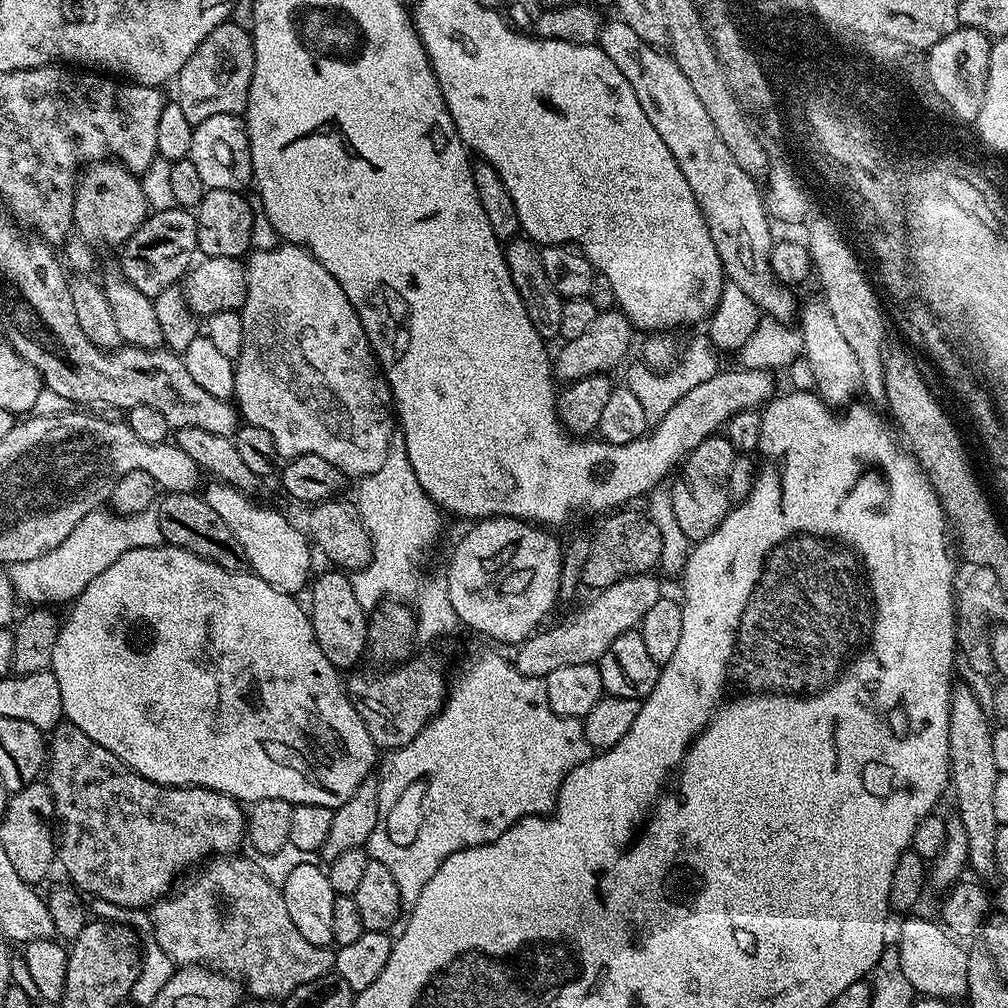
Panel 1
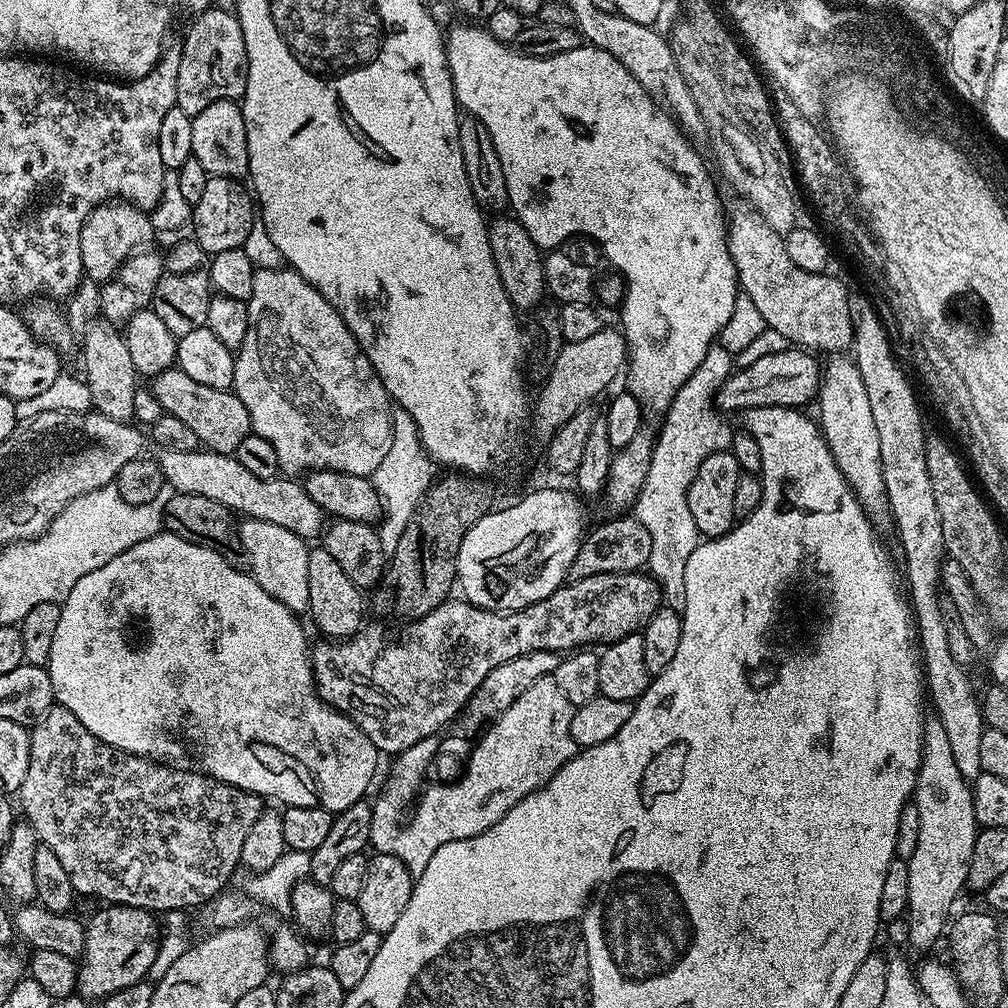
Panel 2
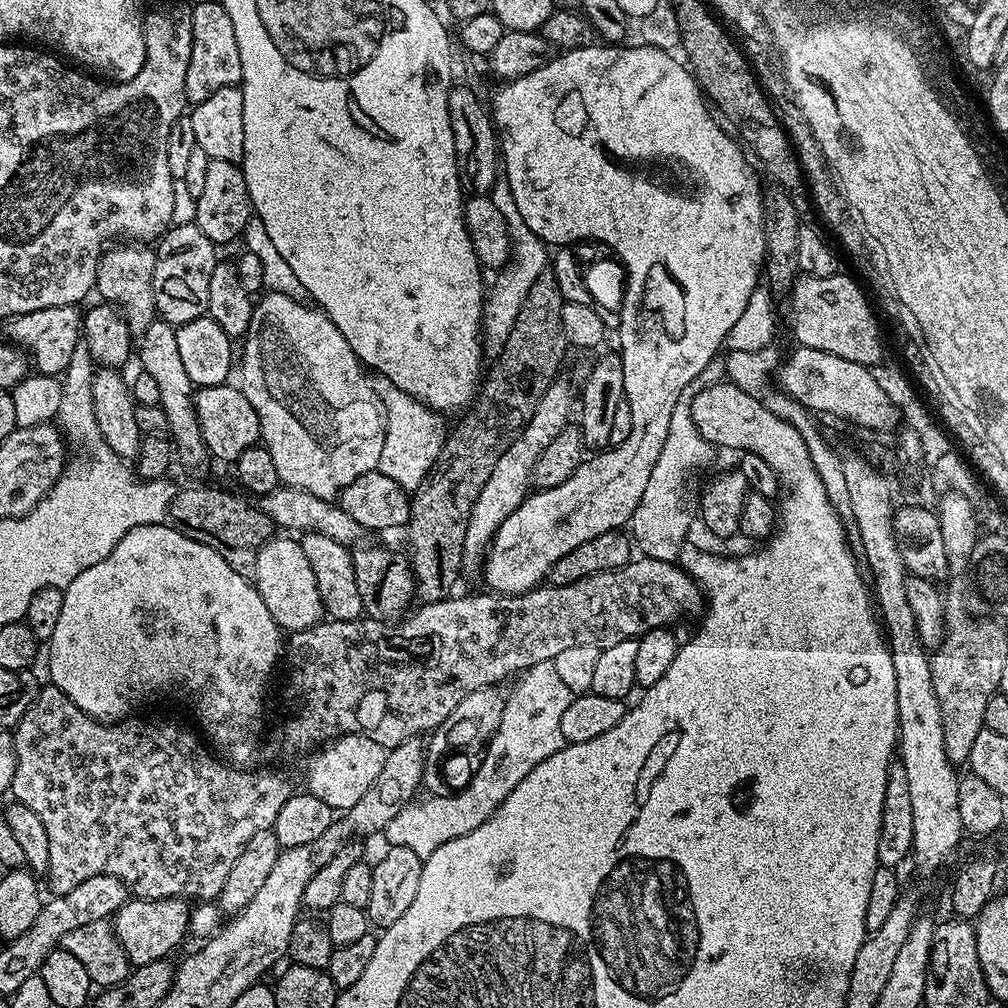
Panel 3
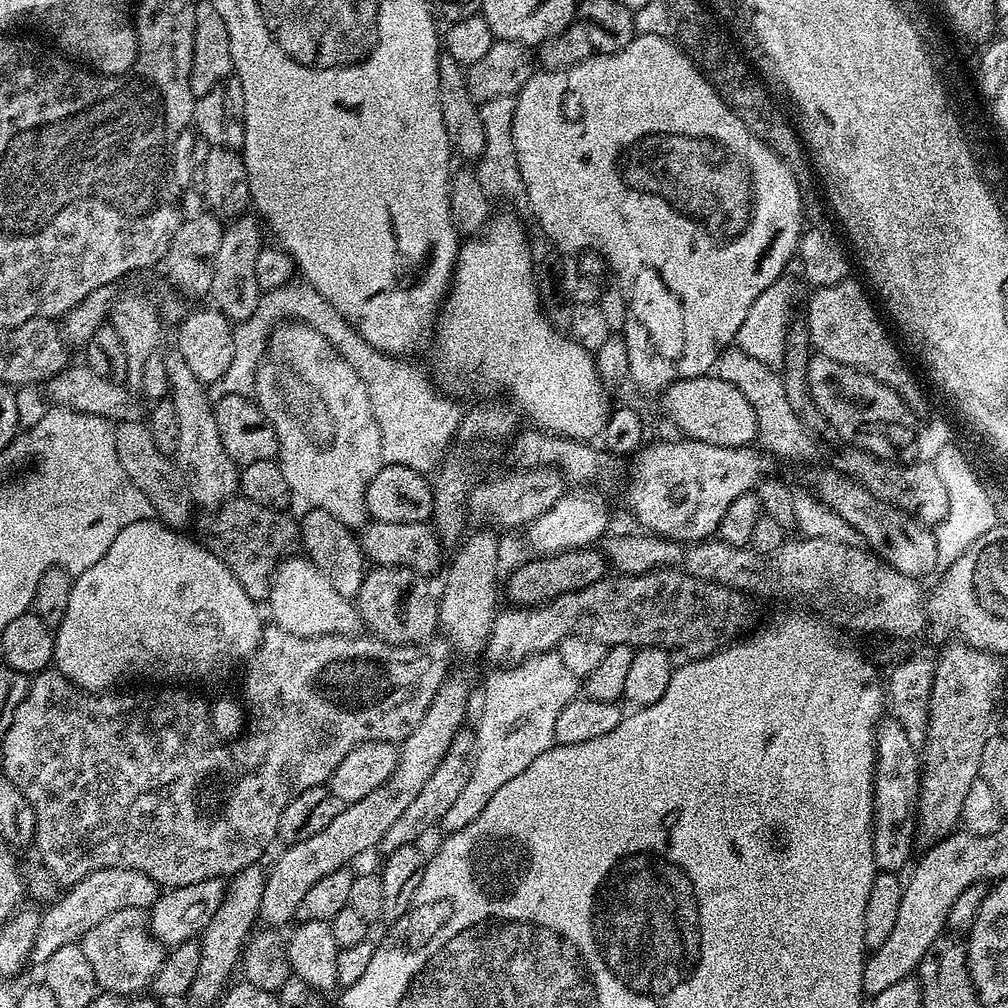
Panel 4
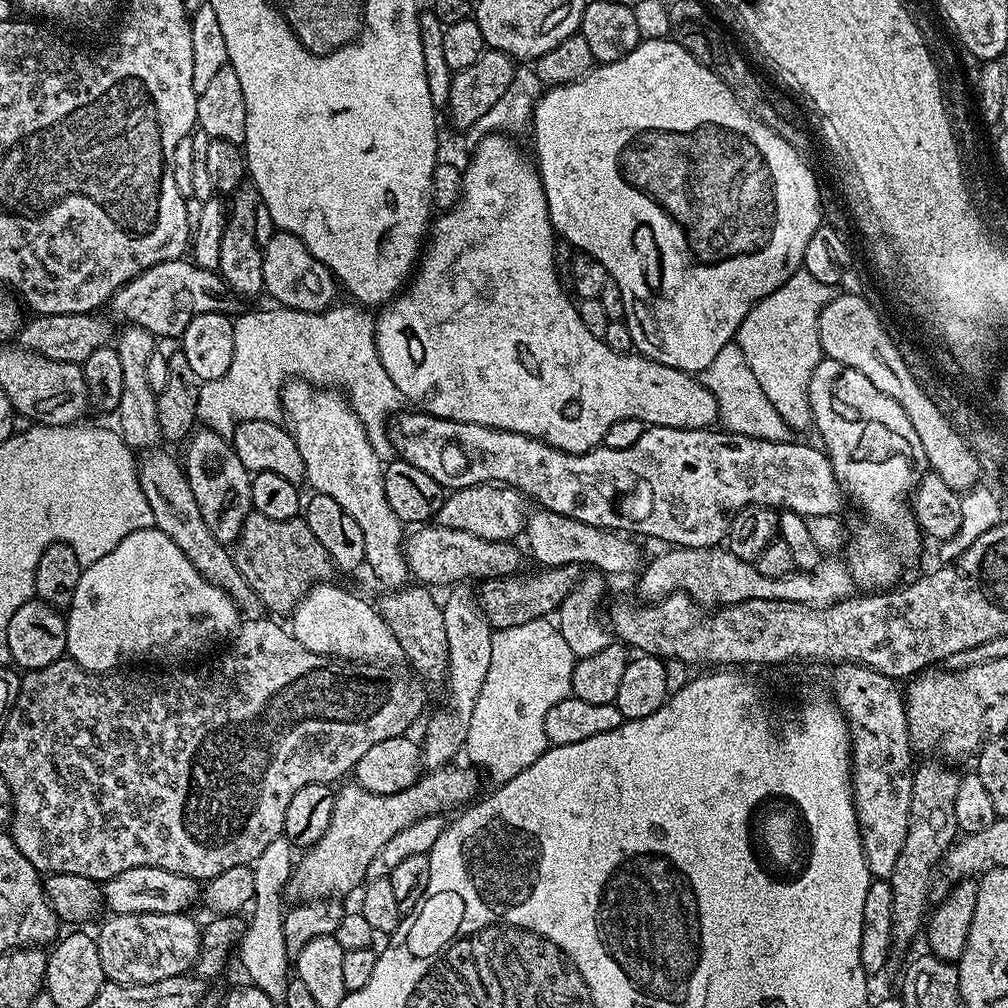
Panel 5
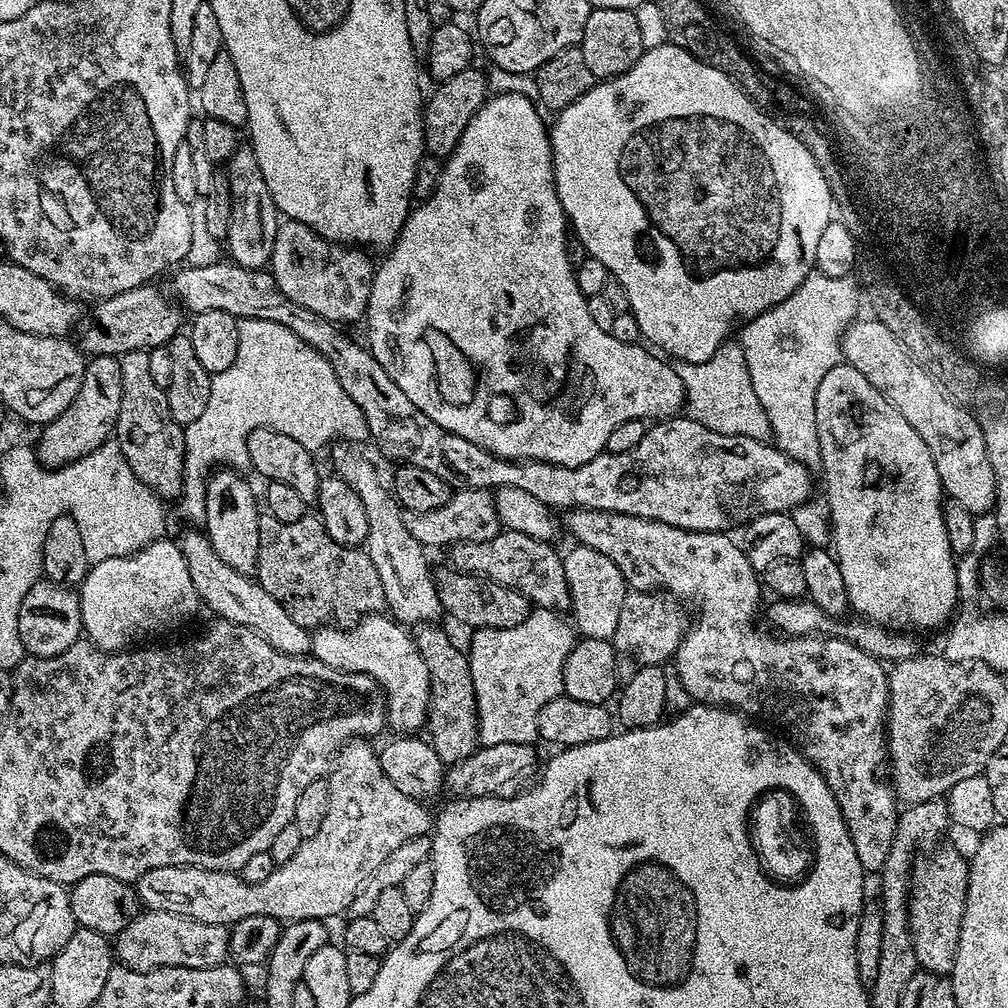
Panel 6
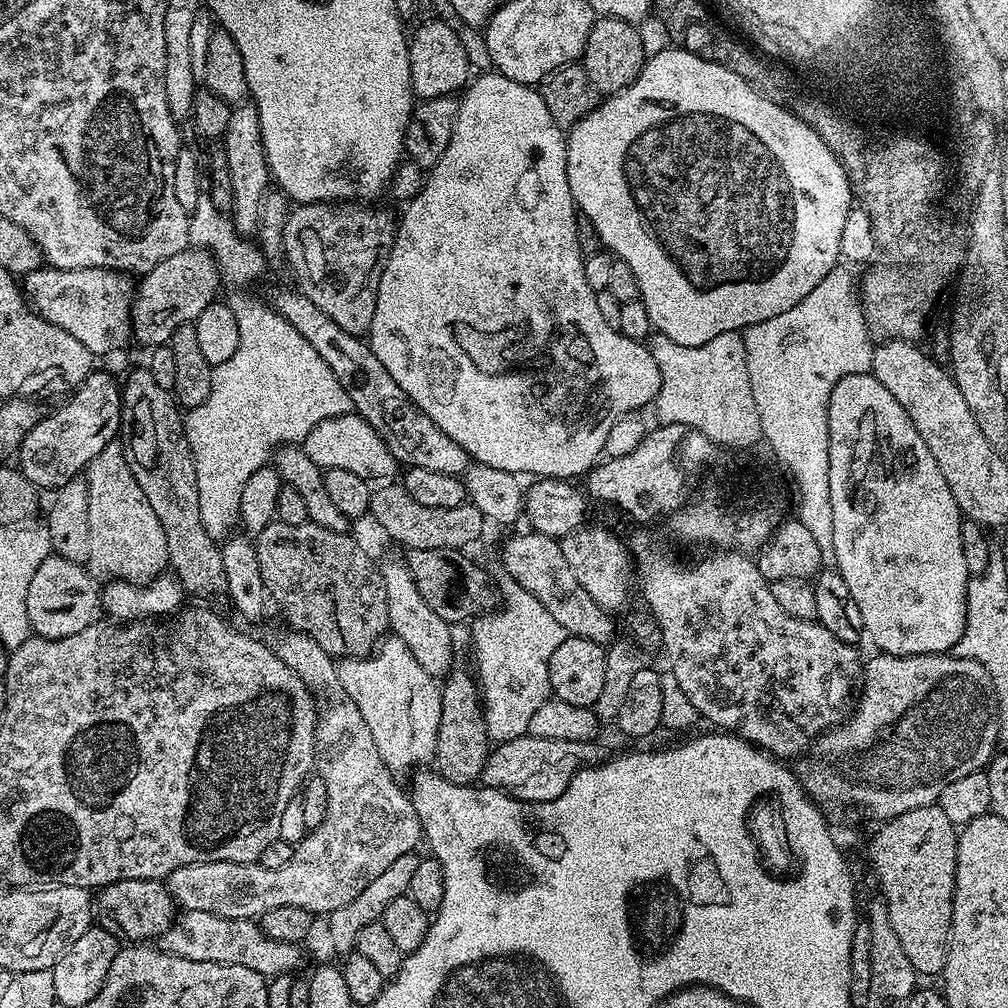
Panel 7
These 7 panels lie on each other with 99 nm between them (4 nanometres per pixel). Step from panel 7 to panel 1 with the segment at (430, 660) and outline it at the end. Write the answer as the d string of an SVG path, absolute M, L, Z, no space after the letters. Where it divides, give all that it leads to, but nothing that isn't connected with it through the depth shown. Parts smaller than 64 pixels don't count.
M281 242L275 248L261 248L253 251L247 257L246 267L248 270L246 302L244 307L239 309L244 341L242 342L242 354L234 362L236 366L234 404L241 417L249 424L262 426L262 430L267 430L274 437L274 446L278 446L278 454L285 461L290 461L302 454L318 454L318 458L326 458L326 462L330 462L330 466L338 466L338 470L342 470L344 475L349 478L363 478L374 474L374 470L378 470L378 466L382 466L394 435L394 401L392 391L388 389L388 382L384 379L384 373L380 370L380 362L373 354L370 342L366 338L366 330L362 326L350 298L346 298L338 278L334 278L334 274L330 274L330 270L326 270L326 266L322 266L322 262L315 260L308 249L301 248L299 244L287 242Z

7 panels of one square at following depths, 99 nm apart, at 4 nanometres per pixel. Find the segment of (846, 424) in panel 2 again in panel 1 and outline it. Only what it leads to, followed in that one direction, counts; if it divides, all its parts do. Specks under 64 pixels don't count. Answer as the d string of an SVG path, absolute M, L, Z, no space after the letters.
M816 298L801 305L798 314L798 327L803 338L803 357L807 362L813 389L818 397L829 407L842 408L855 399L854 394L861 391L861 367L854 350L848 345L846 338L839 332L832 313L825 306L823 299Z

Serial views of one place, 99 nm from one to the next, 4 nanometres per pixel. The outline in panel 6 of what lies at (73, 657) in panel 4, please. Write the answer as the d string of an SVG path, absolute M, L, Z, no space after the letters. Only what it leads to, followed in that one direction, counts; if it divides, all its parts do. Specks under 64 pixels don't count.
M158 539L133 556L106 558L106 562L98 562L89 567L86 578L78 586L82 632L88 643L104 652L118 652L127 649L133 643L131 640L143 632L168 632L178 627L180 620L188 620L196 611L201 611L198 590L194 590L194 582L190 582L186 558L180 552L179 543L175 539L168 539Z

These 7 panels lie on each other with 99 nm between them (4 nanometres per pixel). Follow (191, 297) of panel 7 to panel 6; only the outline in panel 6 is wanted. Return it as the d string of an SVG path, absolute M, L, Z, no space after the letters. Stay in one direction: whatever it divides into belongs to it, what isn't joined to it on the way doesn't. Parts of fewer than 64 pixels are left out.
M146 283L141 288L126 290L122 294L114 294L110 298L99 301L95 305L96 313L92 316L96 324L83 325L84 333L81 334L80 340L78 339L80 351L89 357L115 356L119 358L125 352L134 350L148 352L153 348L165 347L168 341L181 331L181 309L175 303L168 304L169 297L167 295L164 297L158 289L152 287L156 286Z

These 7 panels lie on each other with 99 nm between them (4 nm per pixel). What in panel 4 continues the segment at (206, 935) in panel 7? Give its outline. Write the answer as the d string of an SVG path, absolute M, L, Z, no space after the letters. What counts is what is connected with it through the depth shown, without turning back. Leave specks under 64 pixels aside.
M145 909L118 910L110 918L90 926L86 934L78 941L82 954L90 961L94 969L97 989L114 996L135 997L143 988L147 989L152 980L162 970L166 955L165 945L161 944L148 926Z

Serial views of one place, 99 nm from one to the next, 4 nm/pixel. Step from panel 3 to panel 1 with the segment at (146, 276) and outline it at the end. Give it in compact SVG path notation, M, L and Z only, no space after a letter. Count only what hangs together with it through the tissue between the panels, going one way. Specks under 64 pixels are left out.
M110 159L89 164L79 173L74 194L72 222L75 233L91 246L123 245L150 215L146 194L142 194L140 176Z

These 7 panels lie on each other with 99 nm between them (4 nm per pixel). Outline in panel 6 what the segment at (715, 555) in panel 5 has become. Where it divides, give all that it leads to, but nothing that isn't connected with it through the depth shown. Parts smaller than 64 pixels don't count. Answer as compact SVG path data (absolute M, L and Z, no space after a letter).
M629 591L618 613L618 630L612 635L612 645L616 651L616 674L621 681L634 678L640 668L646 666L667 665L675 657L678 646L684 641L686 623L684 624L683 603L666 592Z

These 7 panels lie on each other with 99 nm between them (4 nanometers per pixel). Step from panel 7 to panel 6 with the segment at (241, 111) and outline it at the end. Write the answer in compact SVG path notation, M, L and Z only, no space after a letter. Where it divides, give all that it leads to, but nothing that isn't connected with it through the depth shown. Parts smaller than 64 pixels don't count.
M237 146L226 165L226 175L230 186L230 230L226 237L226 252L231 263L243 268L264 268L271 261L274 250L274 238L281 222L281 217L270 198L266 187L266 178L258 167L258 158L254 158L251 146Z

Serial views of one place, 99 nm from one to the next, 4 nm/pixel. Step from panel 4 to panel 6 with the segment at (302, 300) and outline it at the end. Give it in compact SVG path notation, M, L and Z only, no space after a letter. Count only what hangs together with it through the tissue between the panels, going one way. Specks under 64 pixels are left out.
M258 318L242 320L238 326L238 355L234 358L234 363L227 370L222 370L213 375L212 385L210 386L210 402L206 402L206 410L202 410L201 416L194 418L194 422L190 422L184 428L184 490L182 501L184 500L185 514L196 523L193 525L200 526L204 523L206 486L208 485L208 478L212 475L214 469L217 466L233 470L244 470L244 468L247 469L249 467L246 442L248 441L248 435L255 428L273 428L282 434L290 434L290 438L295 438L298 442L302 442L302 446L306 446L306 450L310 450L314 454L319 453L319 448L326 447L325 449L327 449L333 443L331 440L335 436L341 436L344 439L341 441L344 442L356 442L352 440L367 441L369 439L366 414L362 414L362 410L358 410L358 402L354 402L354 398L350 398L350 394L346 394L346 390L342 390L342 382L338 382L338 374L334 374L334 370L326 357L318 354L318 350L314 350L302 338L298 338L298 334L294 334L294 330L286 330L286 326L278 326L278 322L266 322Z

